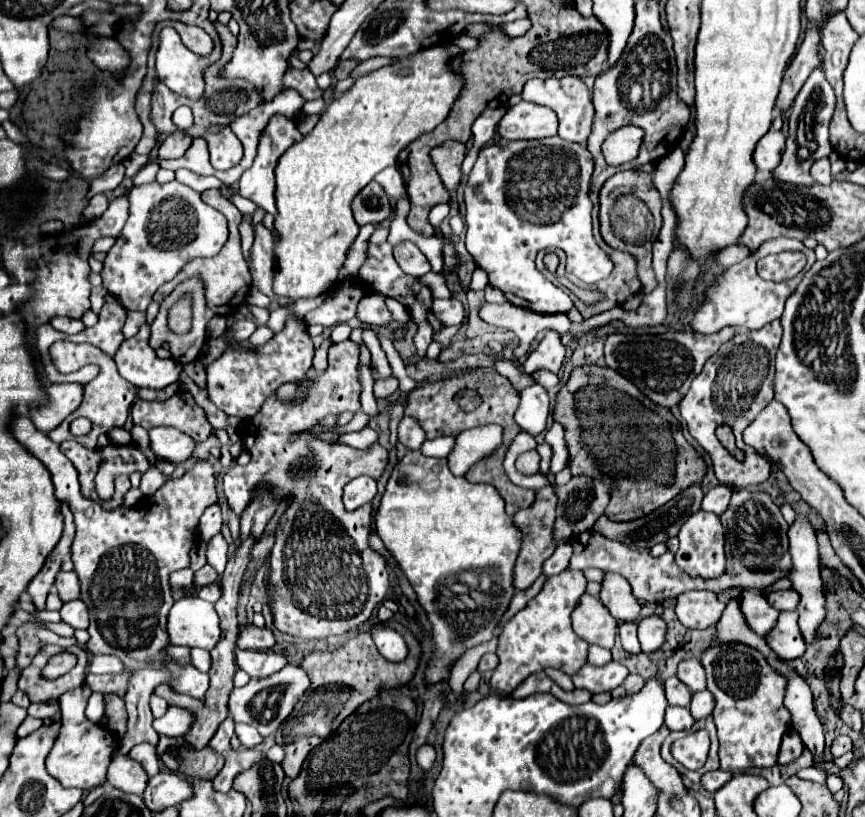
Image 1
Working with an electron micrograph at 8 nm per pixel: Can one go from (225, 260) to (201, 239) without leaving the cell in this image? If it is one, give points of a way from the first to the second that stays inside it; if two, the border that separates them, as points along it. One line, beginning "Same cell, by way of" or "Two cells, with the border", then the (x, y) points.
Two cells, with the border (174, 278), (190, 261), (215, 257), (215, 254), (220, 253), (229, 237), (227, 219), (212, 206), (206, 205), (206, 202), (201, 198), (201, 194)

